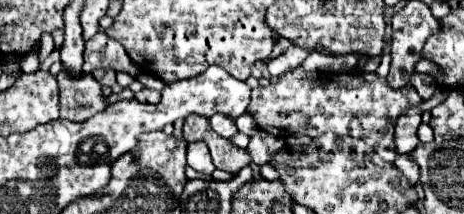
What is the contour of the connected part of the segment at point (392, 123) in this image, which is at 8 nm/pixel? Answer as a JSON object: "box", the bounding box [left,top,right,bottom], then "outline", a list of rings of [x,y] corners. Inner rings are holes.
{"box":[248,69,424,163],"outline":[[[294,69],[280,75],[270,87],[252,89],[248,111],[254,115],[262,131],[276,137],[288,137],[288,133],[318,137],[326,131],[352,135],[364,139],[384,161],[392,163],[398,157],[394,145],[396,121],[406,109],[420,107],[422,103],[424,99],[412,85],[406,85],[400,91],[390,91],[386,79],[380,79],[374,73],[322,75],[318,79],[304,79],[304,71]],[[358,87],[386,87],[386,91],[358,91]]]}

